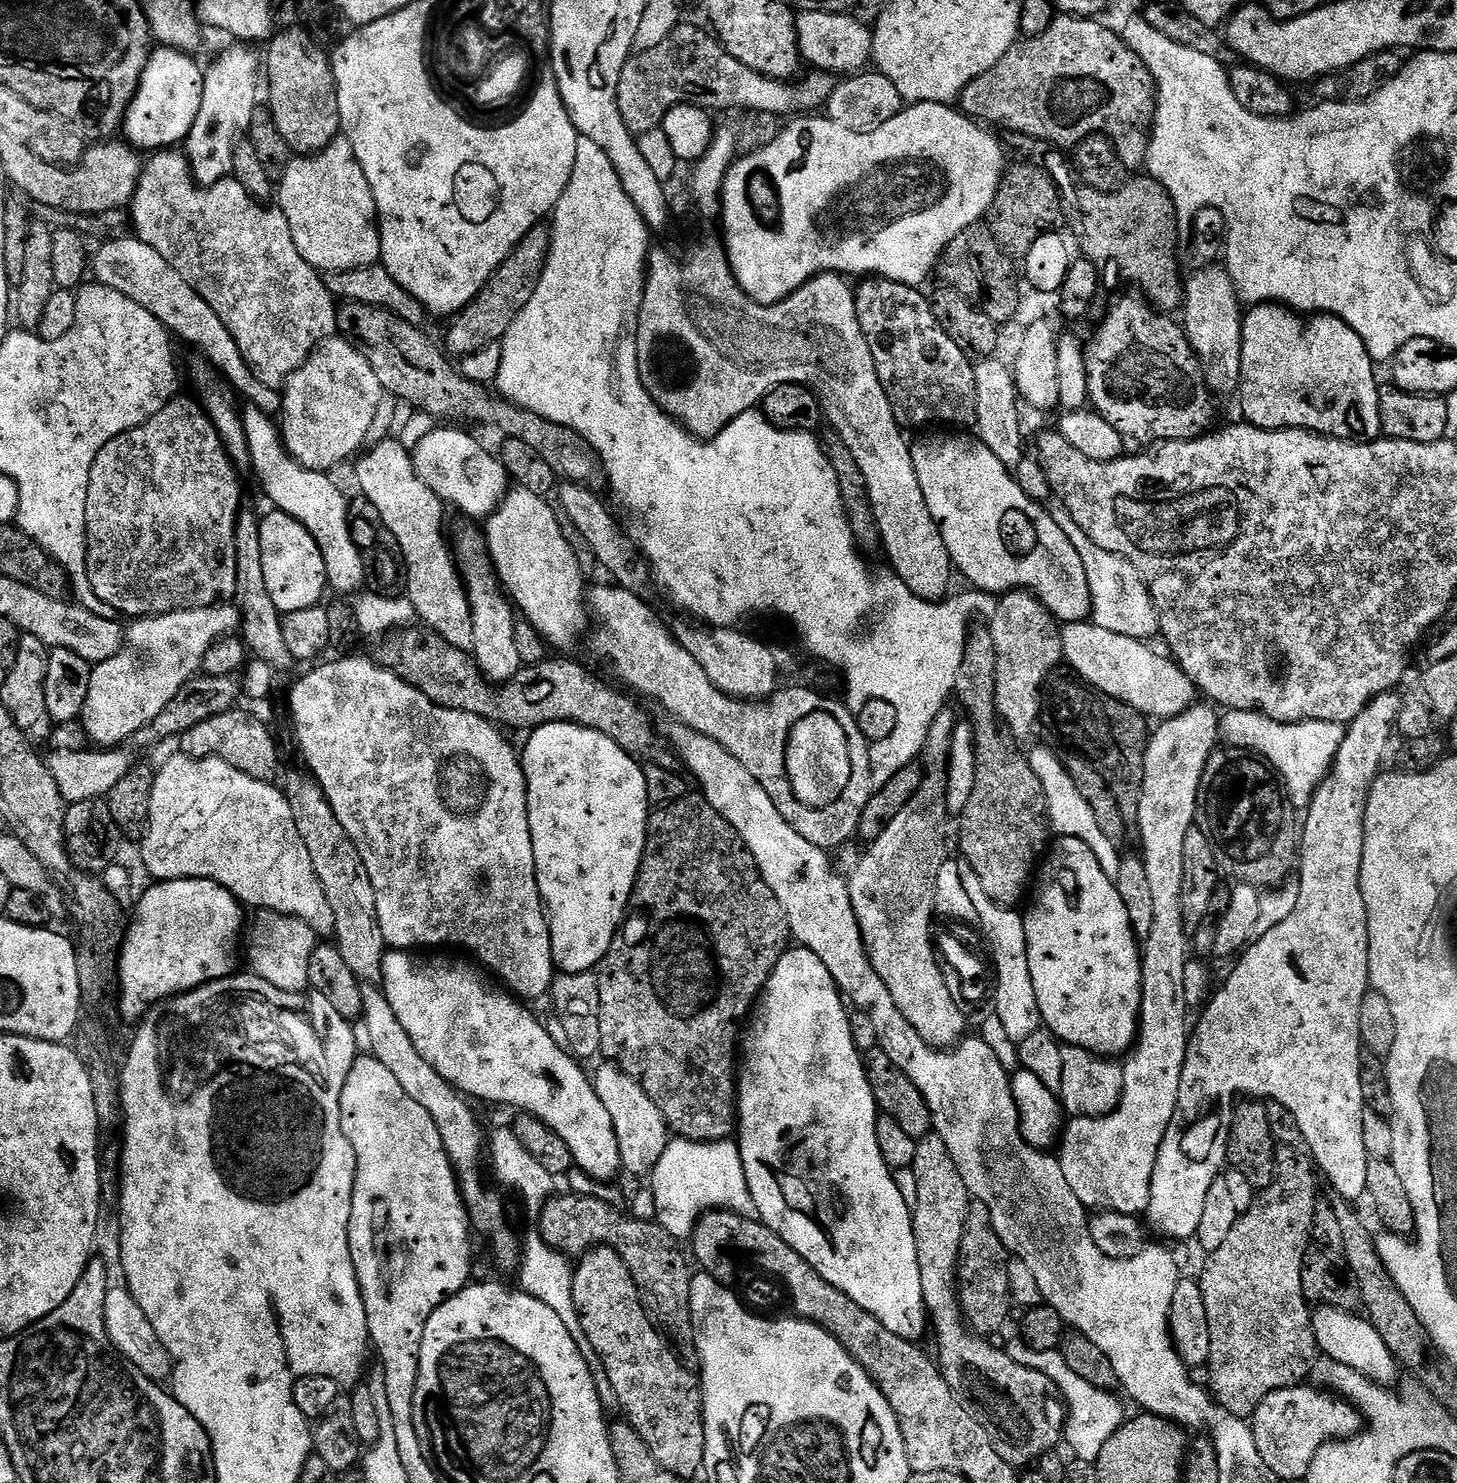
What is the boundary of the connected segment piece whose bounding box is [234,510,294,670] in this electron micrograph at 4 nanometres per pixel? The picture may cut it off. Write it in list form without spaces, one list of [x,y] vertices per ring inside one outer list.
[[[248,510],[241,511],[236,519],[236,594],[234,603],[240,613],[242,639],[253,657],[266,662],[277,670],[293,667],[294,661],[282,638],[282,614],[266,590],[266,578],[262,575],[262,546],[260,545],[261,517]]]

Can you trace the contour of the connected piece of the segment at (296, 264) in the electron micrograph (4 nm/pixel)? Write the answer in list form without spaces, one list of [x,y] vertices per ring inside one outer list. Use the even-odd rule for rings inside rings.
[[[178,150],[157,151],[151,157],[153,160],[149,164],[147,161],[141,167],[140,181],[136,192],[132,195],[130,205],[132,224],[136,227],[134,235],[137,240],[154,246],[154,250],[158,250],[158,254],[162,254],[162,258],[166,258],[166,262],[170,262],[170,266],[174,266],[174,270],[178,270],[178,274],[182,274],[182,278],[186,278],[186,282],[190,282],[192,289],[202,298],[206,298],[206,302],[210,302],[210,310],[214,310],[214,314],[218,314],[218,318],[222,318],[226,330],[230,330],[234,342],[238,342],[238,350],[242,350],[244,361],[247,362],[256,378],[264,384],[283,386],[312,357],[312,352],[323,340],[333,339],[337,335],[337,301],[329,292],[325,277],[308,265],[306,258],[302,258],[302,254],[298,254],[298,246],[294,246],[294,238],[290,234],[290,222],[286,222],[284,213],[280,211],[279,207],[265,206],[261,201],[255,200],[253,196],[246,194],[246,190],[242,190],[242,186],[235,178],[220,180],[208,188],[200,187],[192,178],[192,167],[188,165],[187,155],[183,151],[176,151]]]

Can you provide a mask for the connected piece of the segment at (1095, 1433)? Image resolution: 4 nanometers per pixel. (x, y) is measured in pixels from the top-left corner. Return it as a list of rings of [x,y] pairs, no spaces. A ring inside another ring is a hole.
[[[1013,1338],[1006,1344],[1006,1351],[1010,1358],[1014,1358],[1016,1364],[1026,1366],[1030,1370],[1038,1370],[1058,1386],[1061,1396],[1064,1397],[1064,1407],[1066,1409],[1066,1419],[1064,1422],[1063,1439],[1068,1440],[1068,1444],[1073,1448],[1075,1459],[1085,1460],[1095,1464],[1102,1454],[1102,1446],[1106,1446],[1108,1439],[1120,1428],[1126,1419],[1124,1408],[1120,1405],[1120,1400],[1116,1396],[1111,1396],[1104,1386],[1097,1386],[1090,1382],[1082,1382],[1070,1366],[1066,1366],[1066,1358],[1058,1350],[1034,1350],[1026,1346],[1026,1342],[1019,1338]]]

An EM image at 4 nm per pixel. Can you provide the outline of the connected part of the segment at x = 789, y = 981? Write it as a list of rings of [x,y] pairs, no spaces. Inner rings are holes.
[[[799,946],[789,947],[784,957],[774,966],[770,978],[764,983],[764,987],[758,997],[758,1003],[754,1008],[754,1015],[747,1025],[742,1036],[742,1055],[738,1060],[738,1083],[736,1085],[736,1114],[738,1117],[738,1143],[740,1146],[740,1157],[746,1174],[748,1189],[752,1195],[751,1207],[756,1208],[755,1215],[761,1224],[766,1225],[782,1242],[786,1242],[830,1286],[842,1290],[862,1310],[869,1312],[886,1330],[898,1334],[898,1338],[919,1341],[919,1336],[926,1328],[926,1309],[924,1307],[924,1295],[922,1294],[922,1274],[918,1266],[918,1250],[914,1238],[914,1226],[912,1225],[912,1208],[904,1201],[904,1192],[896,1185],[893,1169],[882,1158],[882,1150],[878,1150],[878,1134],[876,1133],[876,1117],[878,1109],[876,1099],[872,1093],[872,1087],[868,1081],[868,1070],[865,1057],[861,1049],[856,1047],[854,1038],[853,1021],[848,1021],[848,1012],[844,1009],[845,997],[836,986],[836,979],[822,966],[822,958],[814,954],[809,948]]]

